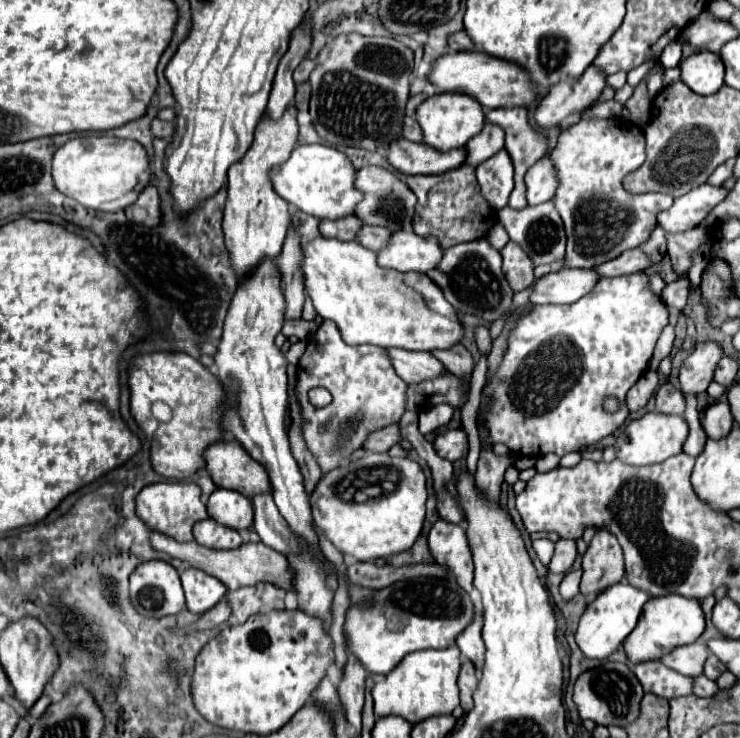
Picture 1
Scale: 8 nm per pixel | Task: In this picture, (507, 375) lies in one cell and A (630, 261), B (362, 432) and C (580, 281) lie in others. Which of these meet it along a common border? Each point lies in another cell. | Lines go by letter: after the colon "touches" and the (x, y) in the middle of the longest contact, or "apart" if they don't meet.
A: touches (623, 274)
B: apart
C: touches (571, 302)

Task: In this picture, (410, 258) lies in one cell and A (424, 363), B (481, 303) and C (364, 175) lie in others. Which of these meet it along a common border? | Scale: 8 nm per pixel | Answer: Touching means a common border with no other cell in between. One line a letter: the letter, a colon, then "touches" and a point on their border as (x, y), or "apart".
A: apart
B: touches (438, 263)
C: touches (402, 229)

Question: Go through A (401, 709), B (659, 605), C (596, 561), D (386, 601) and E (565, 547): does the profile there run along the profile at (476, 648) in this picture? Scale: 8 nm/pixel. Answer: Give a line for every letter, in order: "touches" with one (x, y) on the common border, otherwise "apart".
A: touches (458, 650)
B: apart
C: apart
D: touches (467, 628)
E: apart

